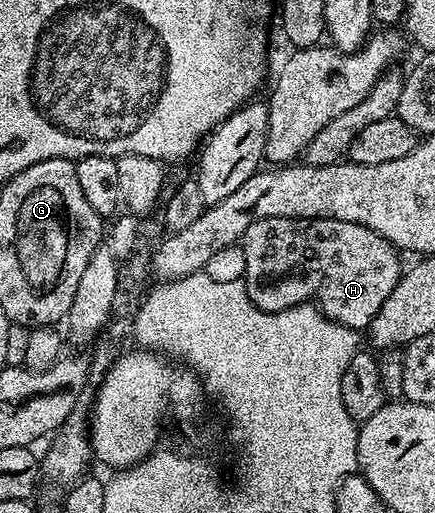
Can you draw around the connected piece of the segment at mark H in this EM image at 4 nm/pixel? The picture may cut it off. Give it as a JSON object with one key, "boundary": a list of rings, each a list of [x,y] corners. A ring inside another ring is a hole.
{"boundary":[[[264,217],[248,225],[240,246],[247,266],[246,292],[260,310],[283,311],[313,301],[327,319],[354,331],[369,328],[404,270],[398,248],[352,221]]]}

